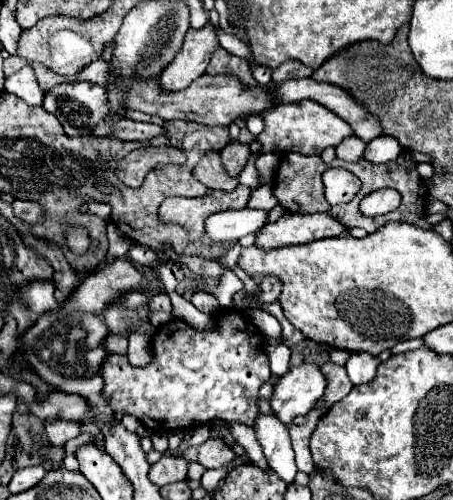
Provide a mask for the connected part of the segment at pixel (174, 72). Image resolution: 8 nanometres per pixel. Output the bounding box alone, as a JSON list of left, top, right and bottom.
[159,21,219,91]

